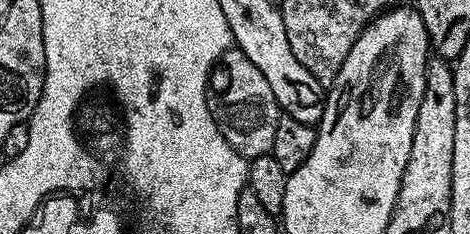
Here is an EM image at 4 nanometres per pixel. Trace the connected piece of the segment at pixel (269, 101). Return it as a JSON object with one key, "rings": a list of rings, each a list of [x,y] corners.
{"rings":[[[229,49],[211,69],[207,85],[207,108],[225,141],[237,154],[250,161],[275,150],[275,134],[281,125],[281,112],[265,81],[265,73],[238,49]]]}

